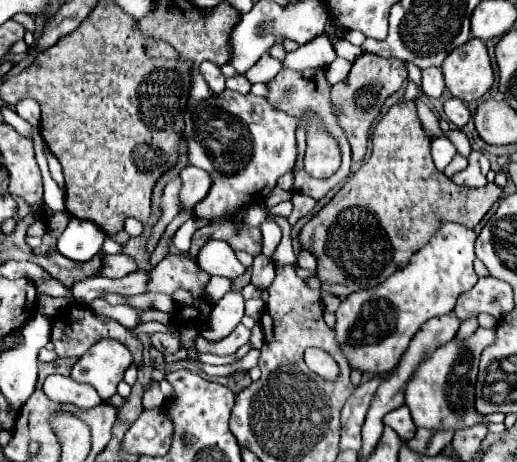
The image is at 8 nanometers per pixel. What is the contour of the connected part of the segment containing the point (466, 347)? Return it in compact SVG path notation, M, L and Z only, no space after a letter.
M478 327L468 339L450 339L444 345L438 345L430 355L424 355L418 363L414 375L410 377L404 389L404 401L412 413L416 427L472 427L484 419L474 409L474 383L482 349L492 343L496 329Z

